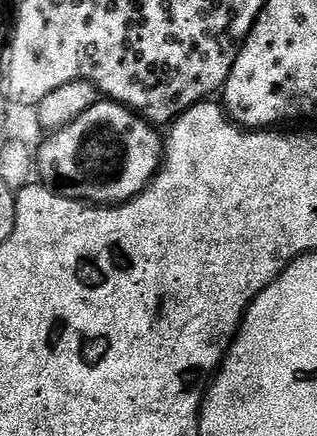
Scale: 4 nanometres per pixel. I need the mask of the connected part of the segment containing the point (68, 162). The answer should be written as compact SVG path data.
M97 99L94 107L82 111L78 119L55 130L34 153L34 165L65 197L86 201L89 205L123 205L134 198L156 178L164 156L165 138L158 134L157 126L139 118L131 109L125 109L117 101Z

